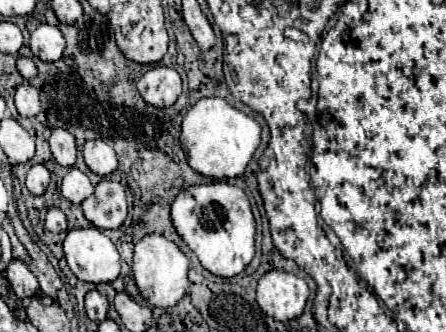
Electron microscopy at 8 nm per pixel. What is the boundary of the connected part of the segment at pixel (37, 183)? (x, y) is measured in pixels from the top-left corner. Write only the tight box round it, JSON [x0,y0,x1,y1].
[26,164,50,194]

